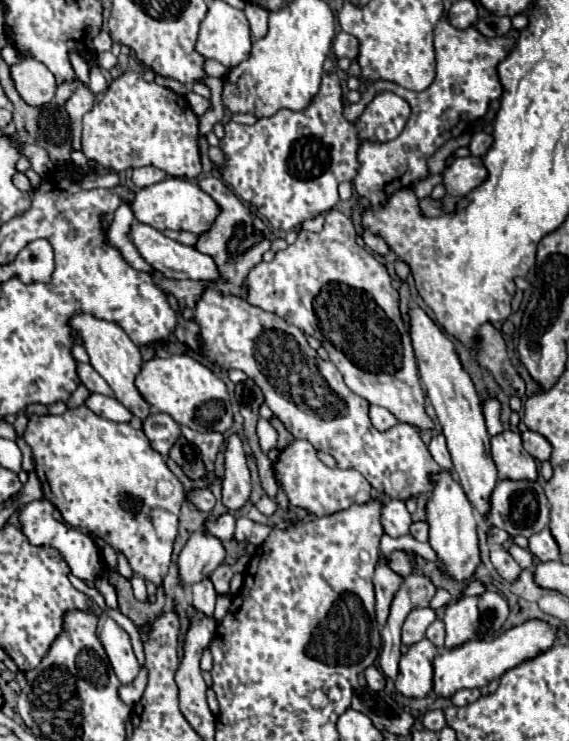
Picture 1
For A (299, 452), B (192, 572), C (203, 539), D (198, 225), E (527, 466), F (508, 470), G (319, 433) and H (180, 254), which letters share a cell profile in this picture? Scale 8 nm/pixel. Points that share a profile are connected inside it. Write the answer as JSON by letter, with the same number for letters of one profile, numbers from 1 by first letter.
{"A":1,"B":2,"C":2,"D":3,"E":4,"F":4,"G":5,"H":6}

